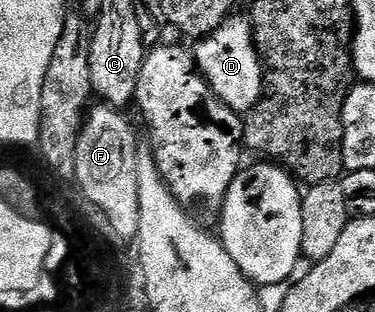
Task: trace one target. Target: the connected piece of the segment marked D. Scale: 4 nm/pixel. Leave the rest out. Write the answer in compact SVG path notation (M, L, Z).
M231 16L224 25L216 28L206 37L193 43L194 64L199 74L212 87L216 97L232 108L240 116L245 116L254 109L254 105L262 98L264 67L258 57L258 47L254 44L254 28L249 17Z

